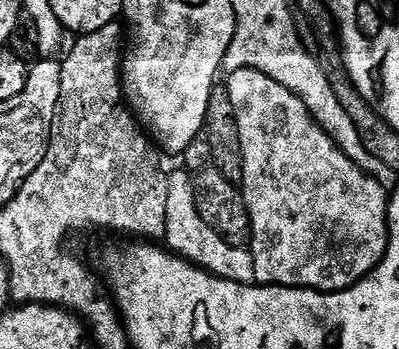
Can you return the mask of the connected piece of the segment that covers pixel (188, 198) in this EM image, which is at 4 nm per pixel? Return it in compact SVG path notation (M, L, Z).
M178 168L175 174L169 175L170 187L168 188L168 220L166 221L165 245L169 247L178 257L194 263L196 266L207 270L209 274L215 274L218 278L227 278L233 282L244 282L247 284L254 282L254 258L246 246L233 246L228 244L220 235L206 223L198 214L198 209L194 203L194 184L191 175L185 169Z

